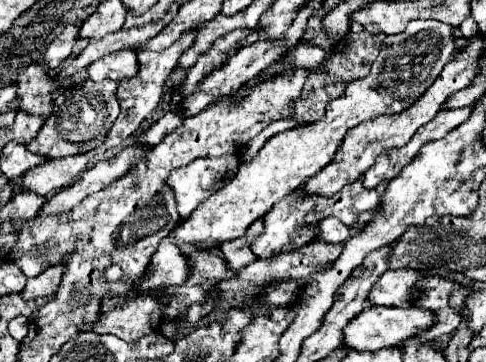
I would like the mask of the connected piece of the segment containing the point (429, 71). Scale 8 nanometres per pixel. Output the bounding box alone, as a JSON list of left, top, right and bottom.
[142,20,452,294]

